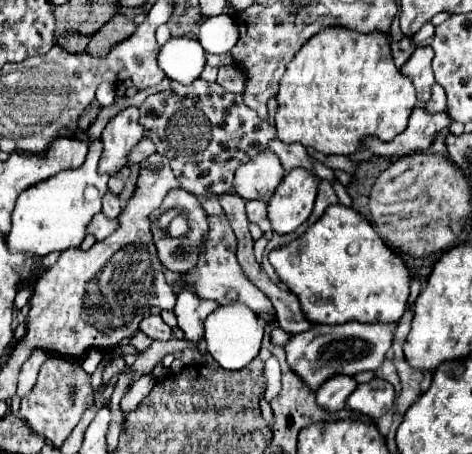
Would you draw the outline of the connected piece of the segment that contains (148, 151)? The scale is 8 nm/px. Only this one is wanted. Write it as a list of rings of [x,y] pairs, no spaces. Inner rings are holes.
[[[143,137],[141,143],[133,149],[133,155],[129,155],[129,163],[141,163],[141,161],[145,161],[149,155],[153,155],[153,153],[155,153],[153,141],[147,139],[147,137]]]

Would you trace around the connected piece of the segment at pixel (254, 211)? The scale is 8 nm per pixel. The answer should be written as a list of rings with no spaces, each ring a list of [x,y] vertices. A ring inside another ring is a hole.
[[[247,201],[247,219],[249,223],[255,223],[261,227],[265,237],[271,237],[271,227],[269,227],[269,219],[267,219],[267,203],[259,203],[259,201]]]

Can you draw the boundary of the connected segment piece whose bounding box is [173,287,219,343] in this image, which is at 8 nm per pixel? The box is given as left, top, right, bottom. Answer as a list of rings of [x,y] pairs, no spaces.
[[[185,287],[181,289],[181,293],[177,295],[177,305],[173,311],[177,315],[179,327],[187,335],[187,341],[197,343],[199,339],[203,339],[203,321],[211,311],[217,309],[217,305],[219,303],[197,299],[193,295],[193,291],[185,291]]]

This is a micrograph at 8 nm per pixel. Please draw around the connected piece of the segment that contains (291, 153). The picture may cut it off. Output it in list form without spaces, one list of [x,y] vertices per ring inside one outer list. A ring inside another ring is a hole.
[[[273,139],[273,143],[269,143],[269,149],[279,157],[283,169],[289,173],[295,167],[301,167],[305,171],[313,173],[313,163],[309,159],[309,155],[305,153],[305,147],[301,147],[299,143],[293,145],[285,145],[279,139]]]

